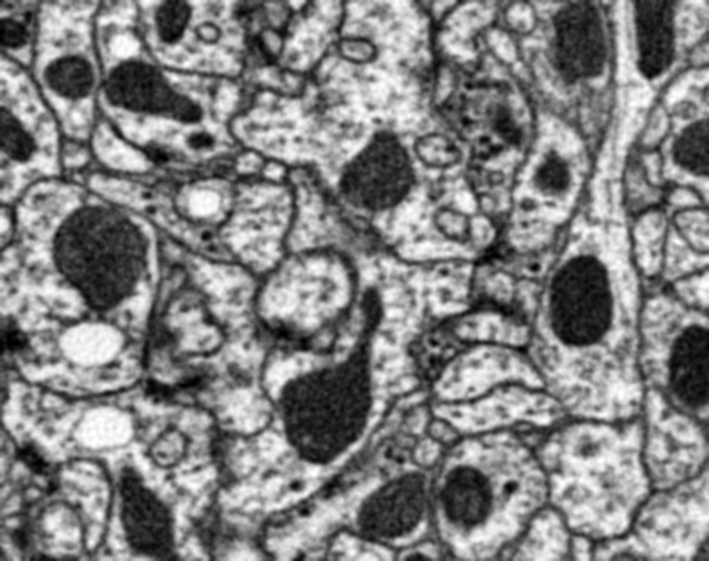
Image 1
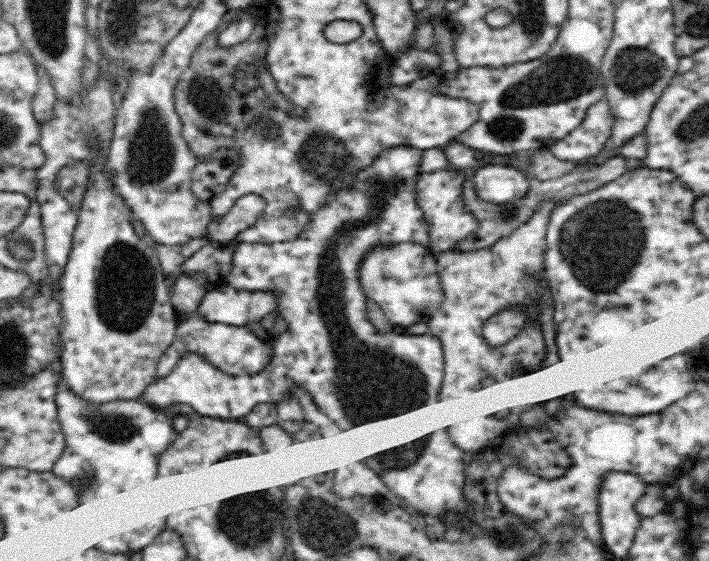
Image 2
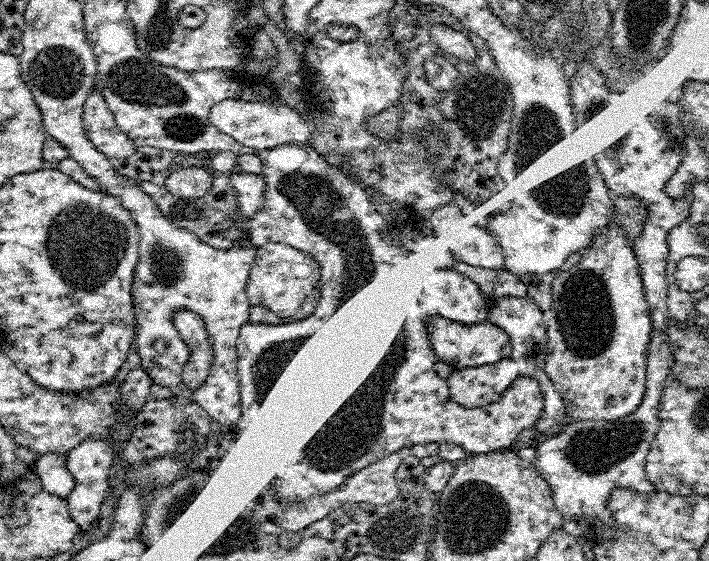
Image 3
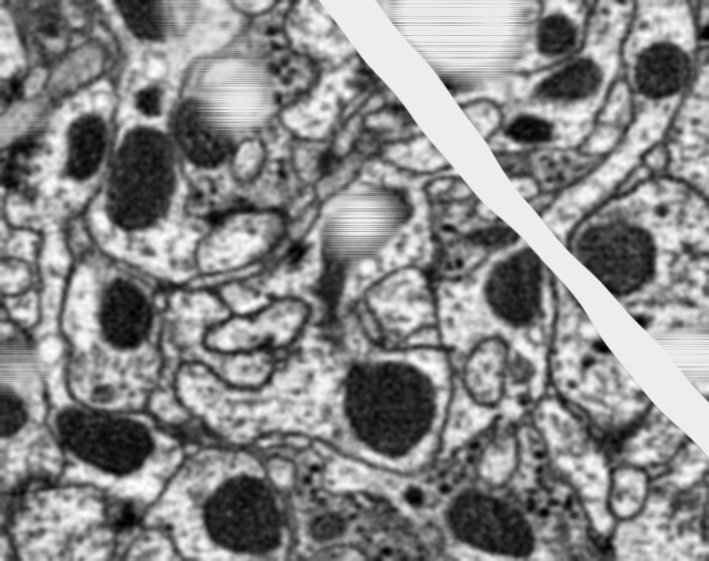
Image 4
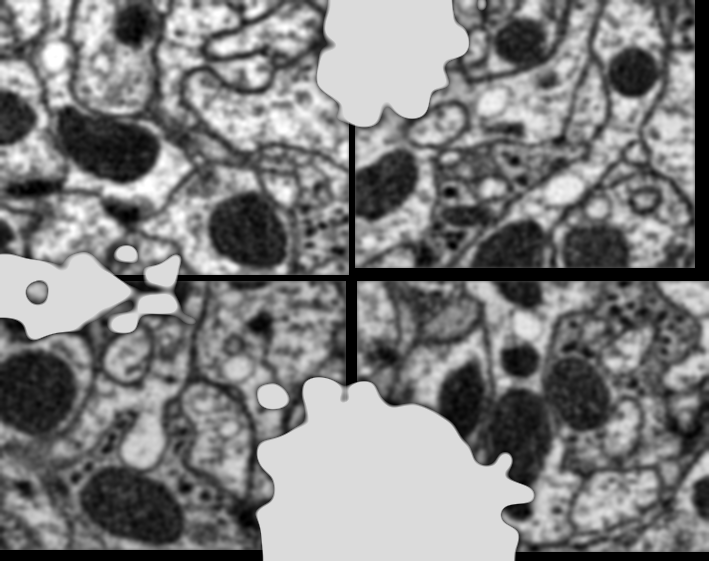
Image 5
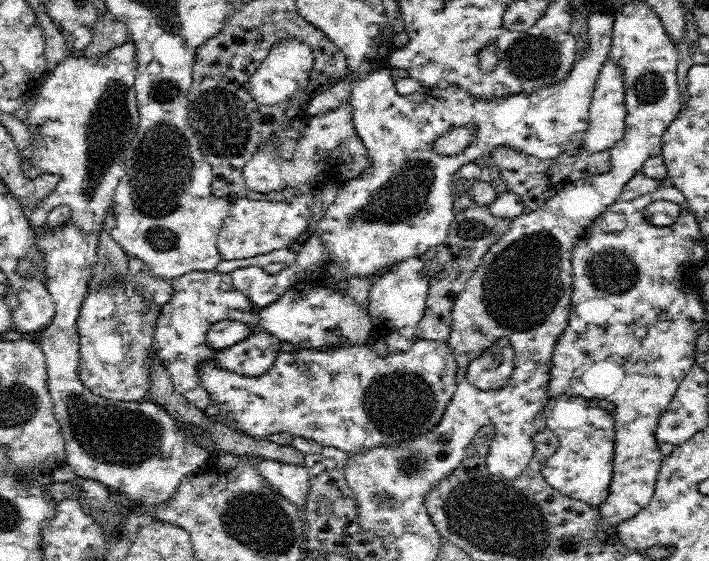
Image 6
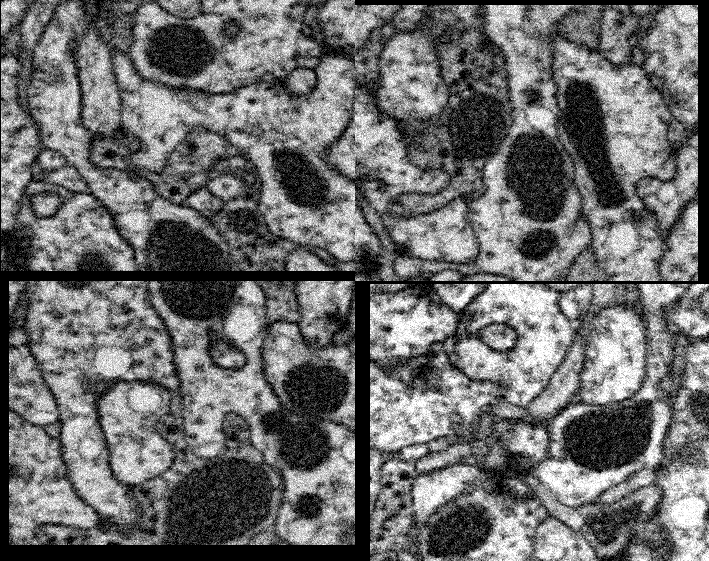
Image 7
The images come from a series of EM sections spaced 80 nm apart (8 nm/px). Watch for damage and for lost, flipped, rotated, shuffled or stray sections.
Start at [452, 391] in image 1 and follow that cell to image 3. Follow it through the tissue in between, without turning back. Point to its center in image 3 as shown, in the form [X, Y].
[472, 387]

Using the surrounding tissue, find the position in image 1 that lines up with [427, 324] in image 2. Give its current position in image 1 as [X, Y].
[277, 335]

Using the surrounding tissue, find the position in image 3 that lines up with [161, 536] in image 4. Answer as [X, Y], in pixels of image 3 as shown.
[549, 541]

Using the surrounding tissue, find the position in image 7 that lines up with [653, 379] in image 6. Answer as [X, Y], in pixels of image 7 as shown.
[64, 363]

